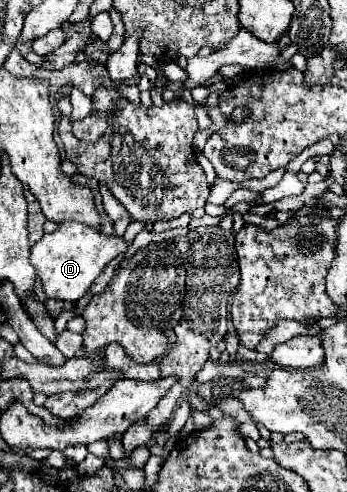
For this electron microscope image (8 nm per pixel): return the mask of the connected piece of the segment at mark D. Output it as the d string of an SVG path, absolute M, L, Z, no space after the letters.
M66 221L52 233L44 233L42 239L32 247L30 263L42 279L44 293L58 301L78 301L96 277L102 275L106 265L126 251L126 243L120 237L108 237L94 227L86 227L78 221Z

